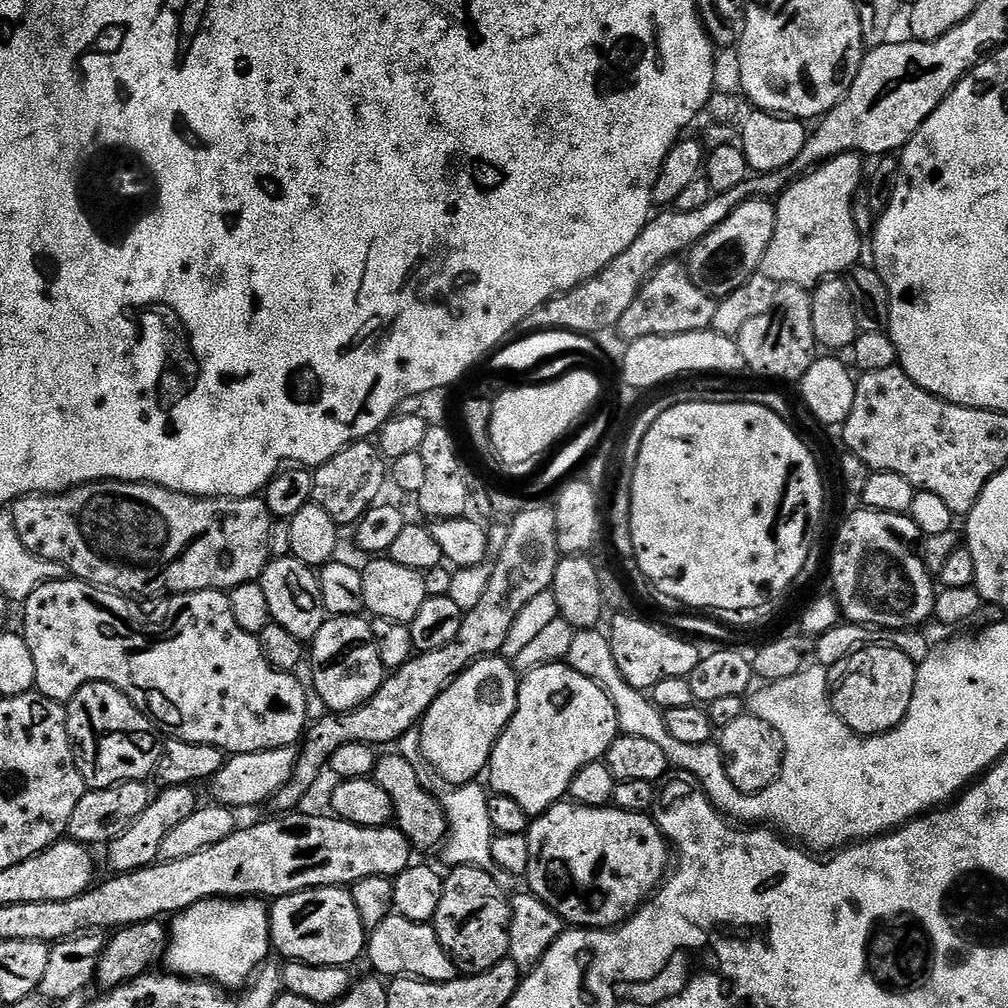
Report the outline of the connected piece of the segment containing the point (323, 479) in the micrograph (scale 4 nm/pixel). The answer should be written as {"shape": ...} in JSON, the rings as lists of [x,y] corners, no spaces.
{"shape":[[[358,440],[334,454],[334,458],[326,463],[315,465],[312,477],[312,503],[322,506],[322,510],[334,518],[337,526],[355,526],[368,513],[368,509],[381,499],[384,480],[386,484],[386,461],[375,443]]]}

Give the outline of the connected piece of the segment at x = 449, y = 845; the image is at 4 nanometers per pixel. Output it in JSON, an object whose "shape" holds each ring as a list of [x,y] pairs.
{"shape":[[[413,730],[406,733],[398,741],[398,751],[402,758],[406,758],[406,762],[410,762],[410,766],[414,766],[414,774],[418,774],[418,782],[422,782],[424,789],[439,800],[442,810],[446,814],[448,835],[442,845],[442,853],[444,852],[444,860],[448,863],[447,867],[449,869],[461,868],[469,864],[478,870],[486,870],[486,874],[490,874],[490,878],[494,878],[494,882],[498,882],[498,886],[504,893],[511,893],[517,887],[517,885],[515,886],[518,884],[517,877],[506,874],[506,870],[502,870],[502,866],[498,866],[498,862],[494,862],[494,854],[490,854],[490,842],[494,833],[490,822],[489,793],[486,791],[485,785],[480,782],[470,784],[446,782],[446,778],[440,776],[440,772],[435,766],[426,762],[426,758],[422,754],[419,731]]]}

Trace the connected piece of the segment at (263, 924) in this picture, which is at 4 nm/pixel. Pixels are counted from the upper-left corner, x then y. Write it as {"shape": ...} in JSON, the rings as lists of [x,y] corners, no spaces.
{"shape":[[[263,899],[199,900],[184,912],[175,913],[171,920],[168,944],[162,955],[162,964],[168,967],[165,969],[171,975],[187,976],[189,980],[211,980],[221,988],[236,990],[247,985],[256,969],[269,959],[270,908]]]}

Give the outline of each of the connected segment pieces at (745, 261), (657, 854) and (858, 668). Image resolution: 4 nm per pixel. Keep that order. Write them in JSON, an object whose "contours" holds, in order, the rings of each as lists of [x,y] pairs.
{"contours":[[[[757,198],[740,204],[706,238],[699,240],[686,256],[686,267],[690,278],[706,293],[707,296],[719,298],[738,290],[742,282],[757,275],[762,258],[766,254],[766,246],[770,246],[770,238],[774,238],[776,225],[776,205],[771,199]]],[[[561,802],[535,817],[529,823],[526,835],[530,842],[527,891],[546,902],[568,926],[615,928],[617,924],[623,924],[655,893],[670,868],[670,841],[662,834],[655,819],[643,812],[627,812],[615,806],[592,808],[575,802]]],[[[874,646],[857,649],[828,671],[829,703],[860,736],[884,735],[904,720],[914,694],[917,665],[905,649]]]]}

